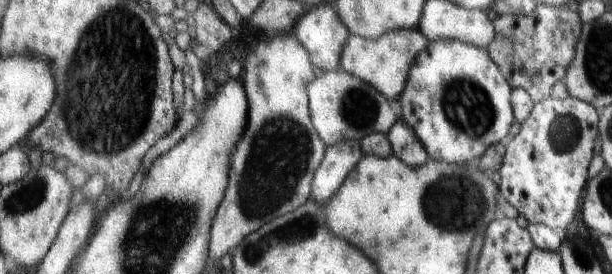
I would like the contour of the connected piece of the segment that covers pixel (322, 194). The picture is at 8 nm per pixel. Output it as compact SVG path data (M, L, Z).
M349 141L327 147L327 155L315 172L312 182L313 198L317 202L329 202L345 176L349 174L363 156L359 141Z

